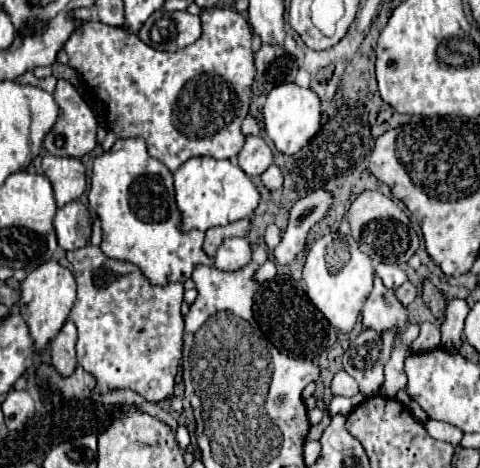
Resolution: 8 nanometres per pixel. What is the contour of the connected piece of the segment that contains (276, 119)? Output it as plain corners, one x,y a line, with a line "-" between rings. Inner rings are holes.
284,83
270,91
264,107
262,107
262,119
264,119
264,131
274,141
276,149
284,155
294,155
300,151
310,137
316,135
320,129
320,97
312,89
302,89
296,83

